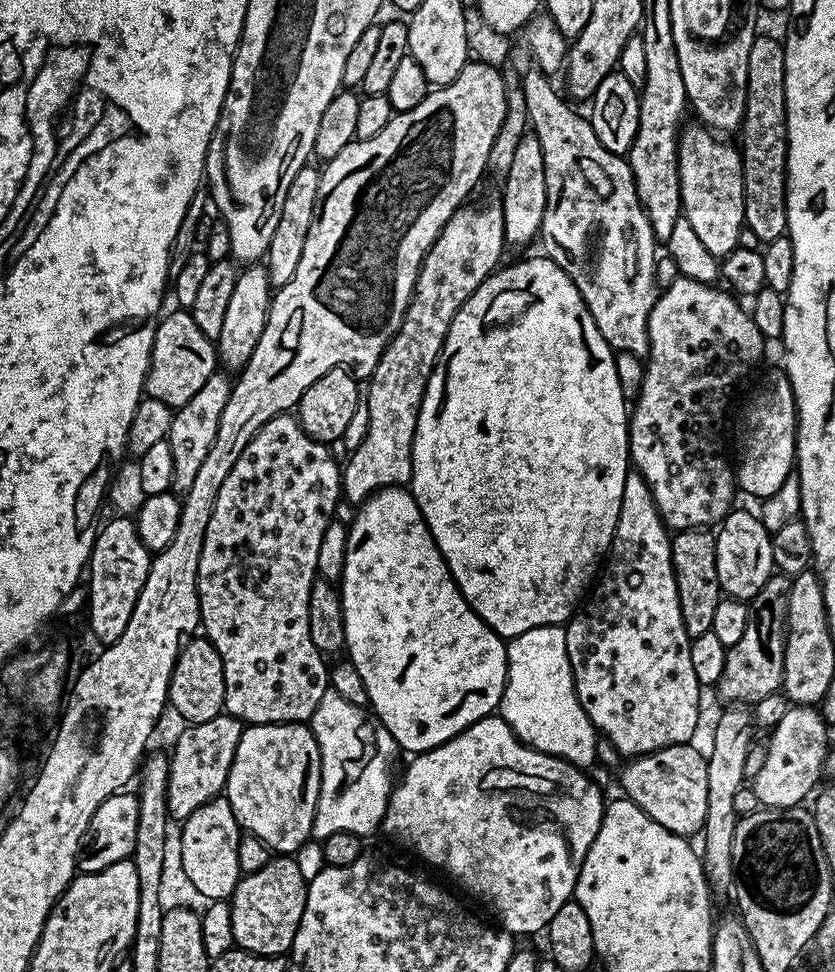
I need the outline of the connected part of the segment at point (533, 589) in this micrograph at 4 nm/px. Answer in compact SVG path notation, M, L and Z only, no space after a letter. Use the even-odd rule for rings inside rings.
M543 254L503 268L480 283L478 290L474 290L474 294L470 294L468 301L460 307L458 314L454 314L454 322L450 322L446 342L442 346L440 357L436 359L436 369L428 379L418 414L418 426L412 443L410 491L468 605L500 636L513 638L525 634L526 630L534 630L535 627L567 625L597 575L596 563L603 556L605 559L609 555L612 540L616 537L618 514L622 510L622 486L626 486L630 471L630 408L622 394L622 386L618 386L614 349L606 342L606 338L602 338L572 279Z

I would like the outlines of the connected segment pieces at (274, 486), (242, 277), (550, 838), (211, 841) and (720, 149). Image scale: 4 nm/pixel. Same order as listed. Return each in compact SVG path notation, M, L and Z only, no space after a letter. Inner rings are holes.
M281 414L270 418L266 426L250 438L246 450L238 454L238 462L234 462L234 470L226 474L226 482L222 482L222 490L218 490L218 498L214 502L214 514L210 514L210 522L206 526L206 534L202 542L202 554L198 558L198 574L196 575L196 593L200 599L200 622L203 635L218 650L222 658L222 670L226 682L224 695L224 712L235 716L245 725L249 724L298 724L311 721L318 702L322 702L322 694L329 691L329 665L325 657L310 642L310 586L318 579L318 549L322 547L322 534L326 534L326 526L337 515L336 503L342 500L342 468L332 457L333 449L320 440L310 438L302 430L299 420L292 414Z
M252 262L245 268L248 269L245 272L243 269L234 282L234 290L230 293L230 303L222 322L222 331L214 342L219 367L232 374L239 374L246 366L246 362L250 362L250 354L254 354L254 346L258 346L262 330L266 330L268 307L272 305L274 295L268 269L263 263Z
M493 714L474 722L442 746L413 755L409 760L412 761L405 766L400 781L397 784L395 781L391 789L382 832L385 832L390 839L405 844L414 855L421 856L426 863L441 868L448 876L453 876L466 891L473 892L478 899L485 900L496 911L496 916L500 919L499 927L503 931L511 932L516 938L532 936L535 932L543 933L547 929L550 918L554 918L554 914L562 910L567 900L573 899L580 867L586 858L586 850L590 850L590 842L594 842L594 834L598 834L602 826L606 796L600 793L599 786L588 777L589 773L562 757L539 752L536 748L524 744L500 714Z
M227 795L215 796L213 800L198 806L198 810L194 810L194 814L182 823L182 869L208 902L228 900L242 875L238 866L238 842L242 829L234 818Z
M696 122L690 124L679 133L676 145L682 215L701 249L723 258L740 247L740 229L745 227L742 152L737 145L723 144L715 131Z

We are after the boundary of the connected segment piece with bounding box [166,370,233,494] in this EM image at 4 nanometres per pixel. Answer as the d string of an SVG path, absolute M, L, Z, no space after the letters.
M217 370L210 378L206 378L206 386L186 402L186 406L175 409L167 434L170 455L174 458L174 476L171 491L183 494L190 490L190 485L202 467L202 462L214 446L214 434L218 434L218 422L222 422L222 410L226 410L226 402L232 393L233 381L223 371Z

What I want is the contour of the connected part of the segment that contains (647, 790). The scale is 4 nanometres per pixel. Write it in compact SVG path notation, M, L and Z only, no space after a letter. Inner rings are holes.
M690 742L675 744L648 755L633 757L625 764L621 767L619 774L621 773L620 784L624 790L623 795L627 799L634 801L646 814L650 814L650 818L654 818L658 826L666 826L666 830L674 834L692 838L695 832L696 835L703 833L706 822L707 775L709 774L707 755L703 751L700 752Z

